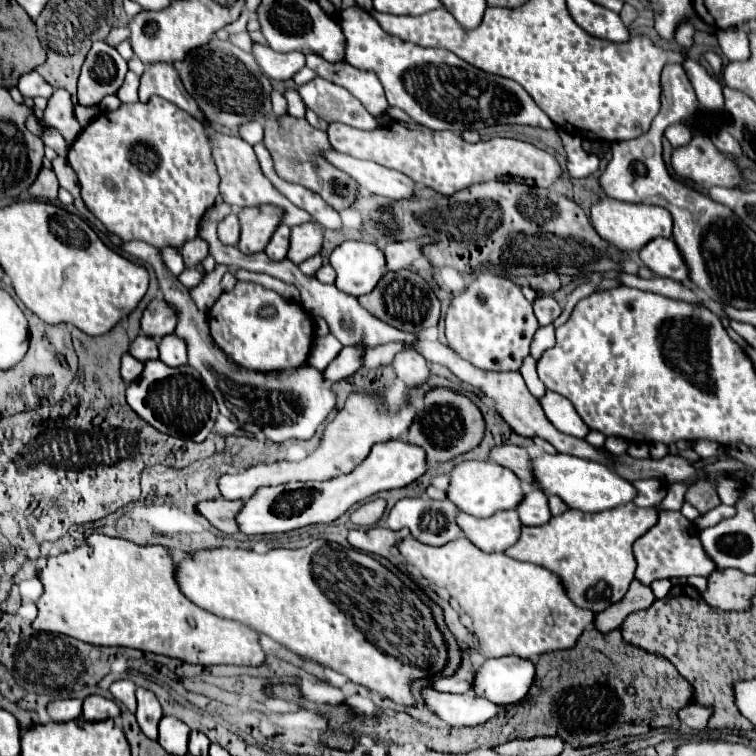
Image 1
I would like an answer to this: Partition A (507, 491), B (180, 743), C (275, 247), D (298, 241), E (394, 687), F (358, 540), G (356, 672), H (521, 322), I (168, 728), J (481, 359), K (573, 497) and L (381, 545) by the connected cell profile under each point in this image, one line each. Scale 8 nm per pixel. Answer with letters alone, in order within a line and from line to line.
A
B I
C
D
E G
F L
H J
K

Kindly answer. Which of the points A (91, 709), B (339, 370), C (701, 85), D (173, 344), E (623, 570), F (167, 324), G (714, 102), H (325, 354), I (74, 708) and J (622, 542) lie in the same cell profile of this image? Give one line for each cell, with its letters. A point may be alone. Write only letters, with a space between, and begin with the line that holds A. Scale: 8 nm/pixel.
A
B
C G
D
E J
F
H
I

